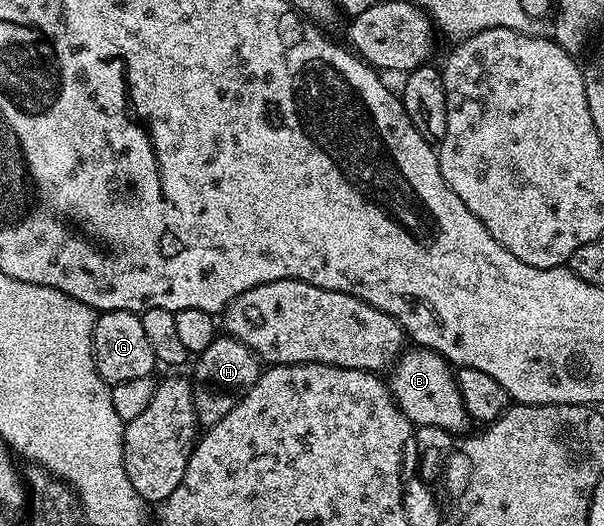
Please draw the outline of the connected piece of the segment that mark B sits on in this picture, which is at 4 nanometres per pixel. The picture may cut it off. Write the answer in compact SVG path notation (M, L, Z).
M408 347L390 369L389 387L395 398L395 405L411 419L412 425L441 426L446 432L459 434L469 424L459 393L459 381L452 365L447 363L444 356L430 348Z

